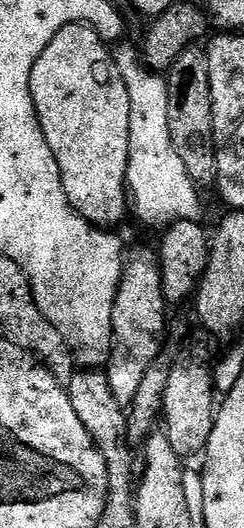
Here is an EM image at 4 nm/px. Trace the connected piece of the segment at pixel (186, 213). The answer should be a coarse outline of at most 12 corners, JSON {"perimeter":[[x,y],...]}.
{"perimeter":[[129,45],[129,212],[162,230],[202,221],[169,138],[169,90]]}

